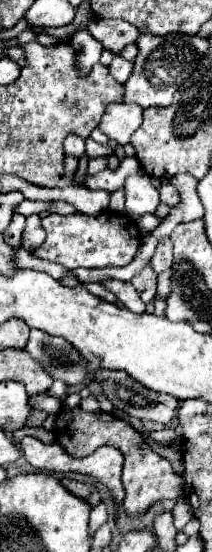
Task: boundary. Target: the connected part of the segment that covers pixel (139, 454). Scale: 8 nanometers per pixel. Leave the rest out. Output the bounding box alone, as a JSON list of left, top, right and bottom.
[54,409,184,515]

